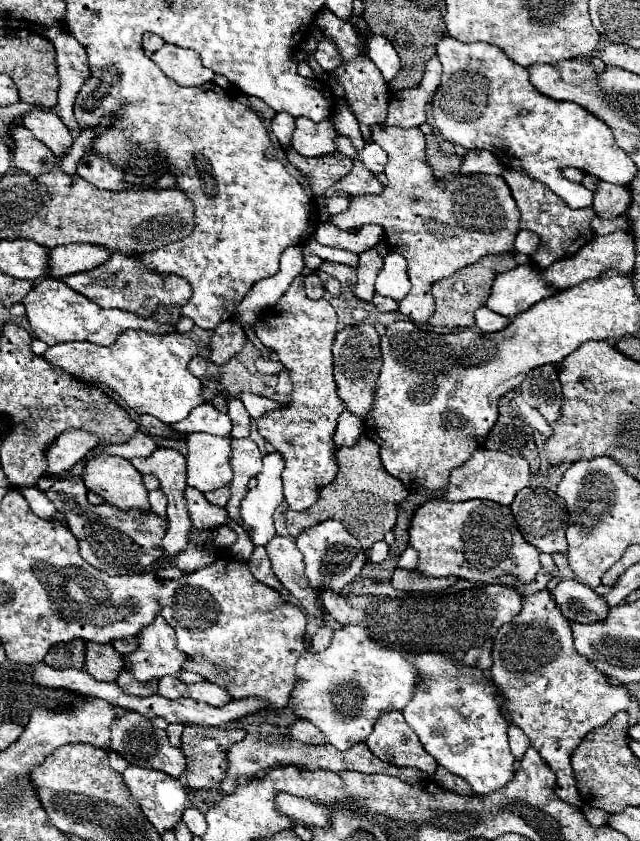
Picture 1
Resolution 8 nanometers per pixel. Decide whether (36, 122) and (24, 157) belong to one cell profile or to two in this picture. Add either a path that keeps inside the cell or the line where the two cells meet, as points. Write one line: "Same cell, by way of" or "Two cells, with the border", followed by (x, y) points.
Two cells, with the border (22, 125), (27, 130), (30, 130), (37, 140), (43, 142), (59, 158)

